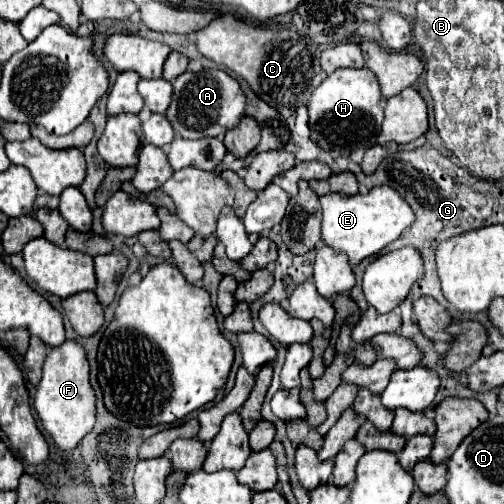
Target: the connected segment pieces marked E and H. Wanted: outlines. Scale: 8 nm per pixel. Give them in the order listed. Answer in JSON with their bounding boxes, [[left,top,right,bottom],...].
[[320,186,414,266],[310,68,384,150]]

